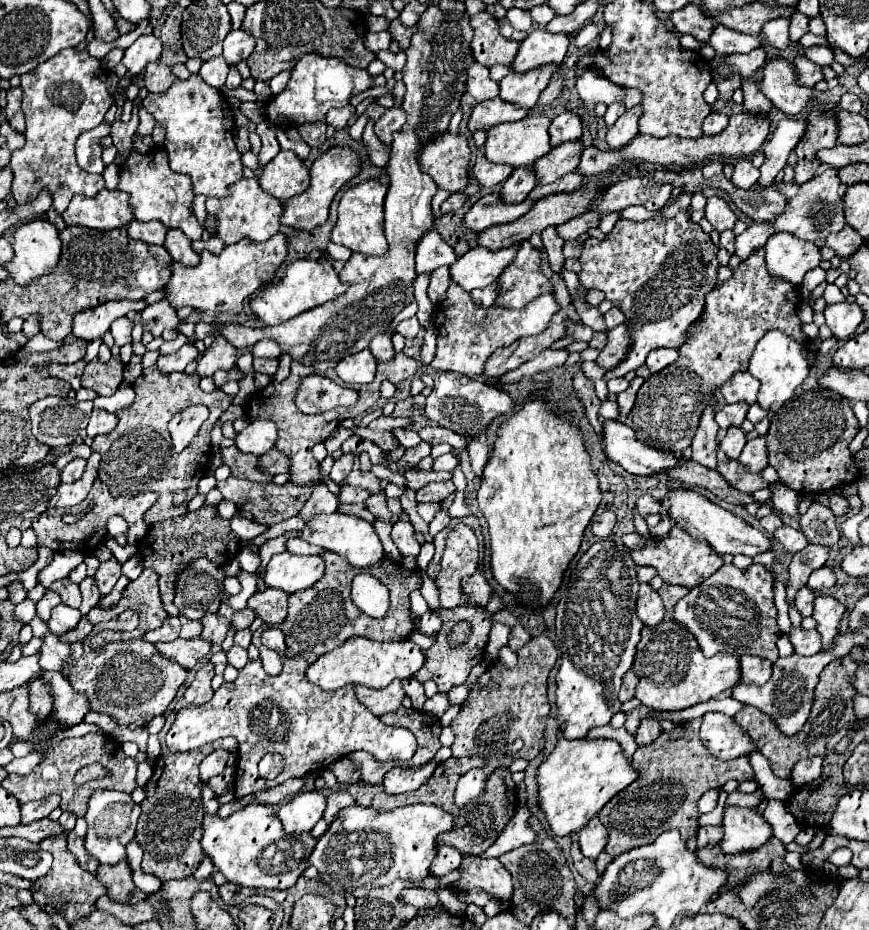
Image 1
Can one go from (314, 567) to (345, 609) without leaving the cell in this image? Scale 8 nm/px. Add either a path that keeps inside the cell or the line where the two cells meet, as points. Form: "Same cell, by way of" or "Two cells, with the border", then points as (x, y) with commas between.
Two cells, with the border (308, 590), (309, 588), (311, 588), (311, 586), (314, 586), (325, 575), (326, 566), (322, 555)

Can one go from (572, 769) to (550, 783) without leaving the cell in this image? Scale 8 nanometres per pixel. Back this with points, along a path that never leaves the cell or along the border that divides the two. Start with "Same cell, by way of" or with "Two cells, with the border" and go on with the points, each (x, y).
Same cell, by way of (560, 773)

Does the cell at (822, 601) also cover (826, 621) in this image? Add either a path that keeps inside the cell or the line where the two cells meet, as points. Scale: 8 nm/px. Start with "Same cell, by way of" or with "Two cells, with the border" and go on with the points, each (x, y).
Same cell, by way of (828, 611)

